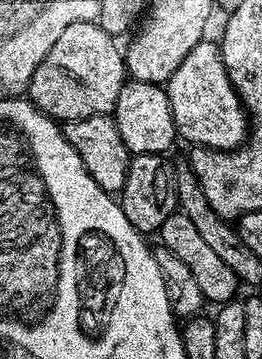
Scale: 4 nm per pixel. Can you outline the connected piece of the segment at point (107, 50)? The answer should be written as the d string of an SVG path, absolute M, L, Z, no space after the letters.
M73 22L53 42L53 50L45 54L41 66L33 72L26 95L52 120L76 120L114 113L128 75L124 53L119 50L116 37L110 36L98 22Z

